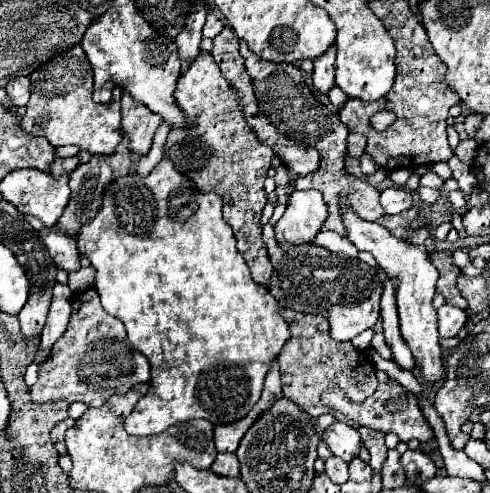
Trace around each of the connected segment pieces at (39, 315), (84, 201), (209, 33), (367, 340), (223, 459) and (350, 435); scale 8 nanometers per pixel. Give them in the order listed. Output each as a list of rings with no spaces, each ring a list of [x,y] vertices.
[[[51,292],[29,296],[27,304],[19,312],[19,324],[21,324],[23,338],[39,338],[41,336],[47,314],[49,314],[49,304],[51,304]]]
[[[123,138],[121,144],[117,146],[117,150],[115,150],[113,154],[109,154],[109,156],[91,156],[91,160],[89,160],[87,164],[79,164],[79,166],[73,170],[71,178],[69,178],[71,198],[69,198],[69,204],[67,204],[65,212],[63,212],[63,216],[59,218],[57,226],[59,226],[61,230],[65,230],[69,236],[75,236],[75,234],[79,232],[79,226],[81,226],[83,222],[91,220],[91,218],[97,214],[97,210],[101,208],[103,188],[105,188],[111,180],[115,180],[115,178],[119,178],[119,176],[123,176],[123,174],[129,174],[129,172],[131,172],[131,166],[133,166],[133,162],[131,162],[129,138]]]
[[[209,14],[207,22],[203,26],[203,36],[205,38],[215,38],[223,30],[223,20],[217,14]]]
[[[365,330],[365,332],[361,332],[359,336],[355,336],[353,340],[351,340],[351,344],[357,348],[357,350],[367,350],[369,348],[369,344],[371,344],[371,338],[373,338],[373,334],[375,334],[375,330]]]
[[[217,454],[211,472],[217,472],[219,476],[239,476],[239,462],[235,454]]]
[[[333,422],[327,430],[327,446],[335,456],[339,456],[345,462],[351,462],[359,456],[361,444],[363,442],[359,432],[345,422]]]

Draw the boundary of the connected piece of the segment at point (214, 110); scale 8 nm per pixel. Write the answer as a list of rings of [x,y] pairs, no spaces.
[[[201,50],[199,56],[189,66],[189,70],[185,74],[181,74],[181,78],[177,80],[175,94],[177,94],[177,104],[185,112],[187,128],[173,128],[169,132],[169,138],[167,138],[167,144],[165,144],[165,156],[171,158],[173,164],[177,166],[177,170],[183,172],[185,176],[189,176],[201,192],[215,192],[223,198],[223,218],[233,228],[233,234],[235,234],[235,240],[237,240],[237,250],[243,254],[243,258],[245,258],[245,262],[251,270],[253,280],[261,286],[269,286],[269,278],[271,278],[273,268],[271,268],[271,262],[269,262],[269,256],[267,256],[265,242],[261,238],[259,220],[261,220],[263,206],[267,202],[263,182],[265,182],[267,170],[271,168],[273,150],[269,150],[269,146],[259,142],[255,132],[245,122],[245,118],[241,114],[241,108],[237,106],[235,90],[221,76],[219,66],[217,66],[217,62],[213,60],[213,56],[209,52]]]

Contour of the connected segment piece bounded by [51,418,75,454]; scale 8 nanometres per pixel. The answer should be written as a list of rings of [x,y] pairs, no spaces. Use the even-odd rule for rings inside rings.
[[[67,418],[67,420],[59,422],[59,424],[53,428],[53,432],[51,432],[51,440],[53,440],[55,448],[59,450],[59,454],[67,454],[67,446],[65,446],[65,432],[67,432],[67,428],[71,428],[73,424],[75,424],[75,420],[73,420],[73,418]]]

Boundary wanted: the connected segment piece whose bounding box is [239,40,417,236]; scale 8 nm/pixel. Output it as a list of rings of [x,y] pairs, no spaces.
[[[243,40],[239,42],[239,54],[243,56],[247,74],[251,76],[251,84],[253,84],[253,92],[255,92],[255,98],[259,104],[259,112],[263,116],[267,116],[267,120],[279,132],[285,132],[287,138],[293,138],[295,142],[305,142],[305,146],[313,146],[321,154],[321,166],[313,174],[295,176],[295,180],[293,180],[293,188],[297,188],[297,190],[317,188],[323,192],[323,200],[329,208],[329,216],[327,216],[325,224],[321,226],[321,230],[333,230],[333,232],[345,236],[345,224],[341,218],[341,200],[339,198],[347,198],[349,208],[355,210],[355,214],[359,218],[385,226],[393,236],[407,234],[411,222],[417,218],[417,210],[411,208],[405,214],[387,216],[379,204],[379,190],[375,186],[371,186],[369,182],[359,180],[345,170],[343,158],[347,154],[347,136],[349,136],[347,126],[339,120],[337,114],[333,114],[327,106],[323,106],[313,96],[311,88],[305,84],[303,70],[297,68],[295,64],[263,60],[257,54],[253,54]]]

